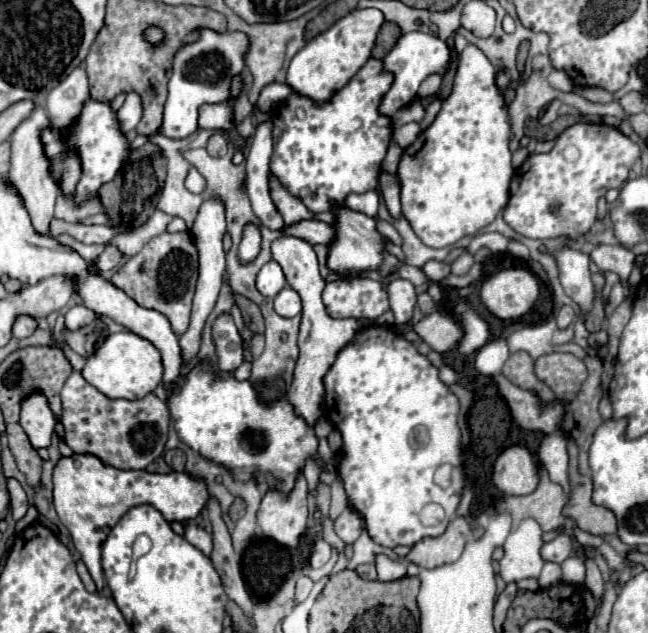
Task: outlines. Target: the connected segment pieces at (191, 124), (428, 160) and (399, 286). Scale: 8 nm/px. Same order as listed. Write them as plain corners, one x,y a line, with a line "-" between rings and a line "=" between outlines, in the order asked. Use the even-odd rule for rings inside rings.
200,30
200,40
186,44
174,56
174,70
168,82
168,98
164,104
164,118
160,124
160,136
180,140
198,130
198,108
202,104
226,102
230,98
230,78
244,70
244,52
248,40
242,32
216,34
212,30
=
468,44
460,56
450,96
442,100
442,108
434,122
420,132
418,140
408,146
400,158
396,178
400,184
402,214
416,236
432,248
446,248
464,236
478,234
508,204
510,180
514,174
512,152
508,146
512,124
506,96
496,84
496,72
498,68
476,46
=
394,280
388,284
388,296
390,296
390,308
394,312
394,320
398,326
404,326
410,322
414,306
416,306
416,290
408,280

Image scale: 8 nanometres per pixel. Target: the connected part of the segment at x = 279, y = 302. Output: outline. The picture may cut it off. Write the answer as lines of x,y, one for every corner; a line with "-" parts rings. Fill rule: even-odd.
284,286
274,298
274,310
280,316
286,316
286,318
292,318
292,316
300,314
300,310
302,310
300,296
290,286

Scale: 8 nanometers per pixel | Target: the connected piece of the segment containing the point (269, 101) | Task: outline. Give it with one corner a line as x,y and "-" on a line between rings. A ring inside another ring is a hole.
270,84
262,90
258,98
258,110
262,112
272,112
276,110
288,96
290,96
290,86
288,84

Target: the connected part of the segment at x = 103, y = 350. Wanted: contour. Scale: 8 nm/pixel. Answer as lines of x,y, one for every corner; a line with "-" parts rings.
118,332
110,334
102,346
88,356
82,376
88,384
100,390
108,398
124,398
124,400
140,400
146,394
154,392
154,388
162,382
162,360
160,352
144,338
134,332

